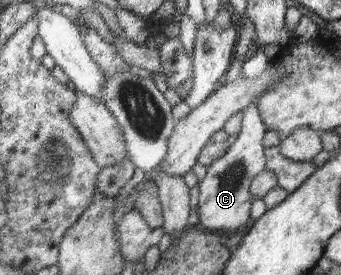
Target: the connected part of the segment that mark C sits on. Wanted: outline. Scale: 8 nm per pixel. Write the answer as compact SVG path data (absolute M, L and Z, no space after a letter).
M256 102L244 109L243 113L242 127L235 144L222 158L207 167L206 176L198 183L199 229L231 235L246 229L246 223L250 221L250 206L255 200L251 193L251 184L266 170L267 149L263 145L263 139L268 130L258 113Z

